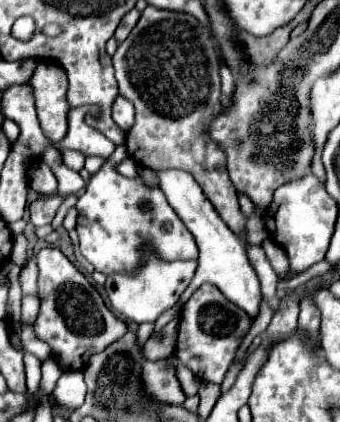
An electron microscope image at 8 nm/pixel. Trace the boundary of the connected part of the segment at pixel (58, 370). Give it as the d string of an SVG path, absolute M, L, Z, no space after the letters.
M50 356L50 358L42 364L42 382L40 382L40 390L38 390L38 394L36 394L36 400L38 400L40 392L48 392L48 394L50 394L62 374L64 374L64 368L56 362L54 356Z

